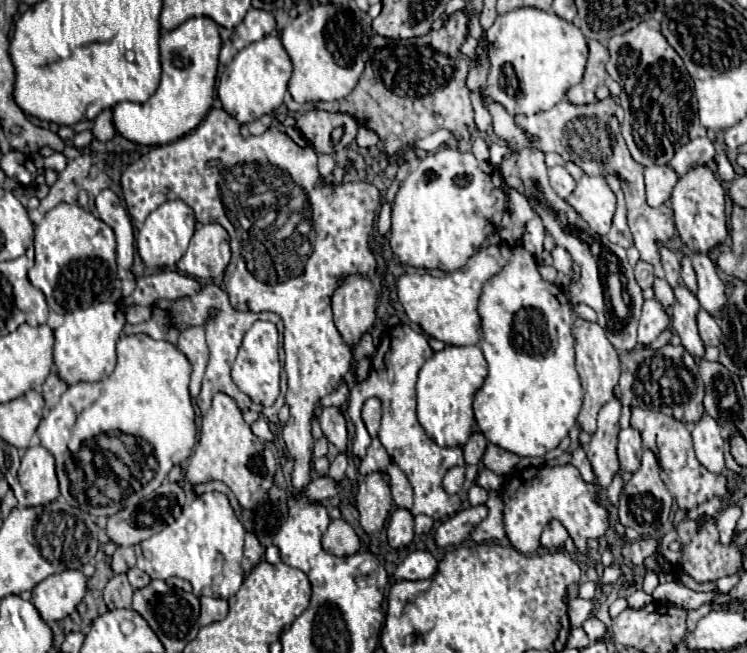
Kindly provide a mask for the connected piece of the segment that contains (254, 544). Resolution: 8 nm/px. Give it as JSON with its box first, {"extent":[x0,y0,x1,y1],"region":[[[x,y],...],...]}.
{"extent":[244,532,263,566],"region":[[[247,532],[247,536],[245,536],[244,542],[244,556],[247,560],[251,560],[251,564],[253,566],[257,566],[259,562],[261,562],[261,558],[263,558],[263,548],[261,548],[261,544],[259,544],[259,540],[251,534],[251,532]]]}

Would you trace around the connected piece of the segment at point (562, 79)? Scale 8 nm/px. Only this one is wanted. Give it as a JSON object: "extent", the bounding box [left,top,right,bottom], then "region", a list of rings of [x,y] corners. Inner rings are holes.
{"extent":[485,8,587,116],"region":[[[517,8],[495,18],[493,26],[487,30],[487,52],[491,70],[485,94],[503,104],[513,116],[533,116],[535,112],[551,110],[559,100],[567,100],[565,92],[581,82],[587,62],[587,40],[573,22],[567,22],[553,12],[539,8]]]}

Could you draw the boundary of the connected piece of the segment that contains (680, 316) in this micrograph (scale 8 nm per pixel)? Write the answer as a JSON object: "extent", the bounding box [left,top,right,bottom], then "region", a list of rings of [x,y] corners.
{"extent":[671,284,705,356],"region":[[[683,284],[675,286],[673,292],[675,292],[675,304],[671,306],[673,330],[679,334],[681,344],[691,356],[703,356],[705,348],[697,334],[697,324],[695,324],[695,316],[699,312],[699,300]]]}

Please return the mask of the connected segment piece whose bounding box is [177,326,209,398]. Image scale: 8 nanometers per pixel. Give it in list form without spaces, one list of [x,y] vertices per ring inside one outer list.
[[[195,326],[195,328],[187,328],[181,332],[179,336],[179,344],[177,348],[187,356],[187,360],[193,366],[193,374],[191,374],[191,396],[197,398],[201,392],[201,380],[203,380],[203,372],[207,366],[207,344],[205,344],[205,328],[203,326]]]

